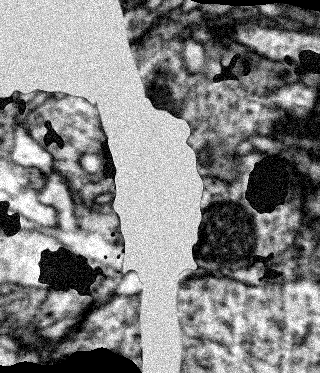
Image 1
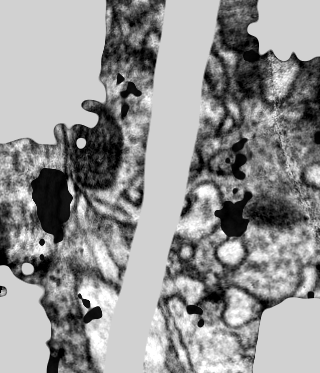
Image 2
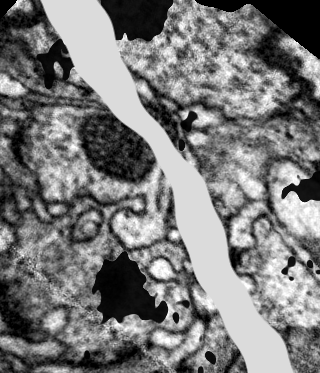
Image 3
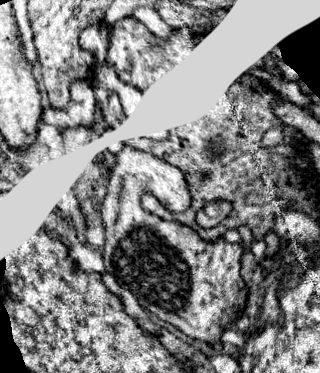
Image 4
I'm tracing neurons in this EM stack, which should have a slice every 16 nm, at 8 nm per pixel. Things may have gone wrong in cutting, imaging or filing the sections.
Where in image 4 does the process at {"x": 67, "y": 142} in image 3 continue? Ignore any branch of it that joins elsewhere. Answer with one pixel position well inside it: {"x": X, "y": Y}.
{"x": 202, "y": 289}

